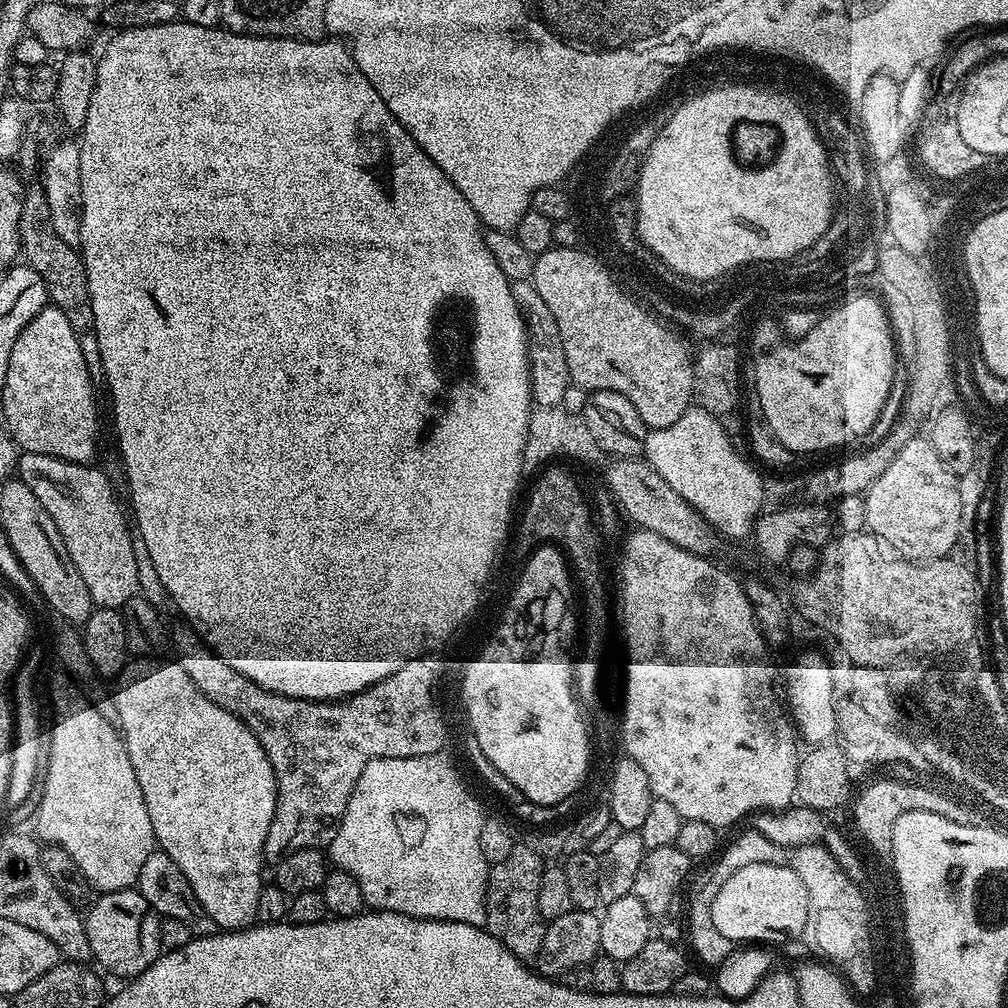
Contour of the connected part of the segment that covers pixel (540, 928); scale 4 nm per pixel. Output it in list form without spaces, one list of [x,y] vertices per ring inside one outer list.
[[[512,851],[502,862],[488,869],[486,890],[486,927],[488,932],[519,960],[535,961],[542,950],[546,921],[538,910],[538,882],[542,882],[546,864],[541,853]]]

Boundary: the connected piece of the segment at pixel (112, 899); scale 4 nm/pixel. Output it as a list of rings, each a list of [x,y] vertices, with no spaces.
[[[135,887],[97,895],[84,916],[84,929],[90,942],[92,960],[105,973],[113,972],[123,978],[142,974],[162,954],[160,921],[161,917],[152,911],[146,898],[142,898]]]

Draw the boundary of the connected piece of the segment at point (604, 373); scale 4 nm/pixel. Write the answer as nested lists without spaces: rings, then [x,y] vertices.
[[[553,247],[547,248],[536,256],[536,265],[532,271],[532,285],[542,294],[546,306],[550,306],[550,314],[554,314],[554,322],[558,322],[558,334],[562,334],[562,350],[566,350],[566,366],[570,366],[572,383],[588,392],[598,390],[615,390],[630,398],[634,410],[642,418],[644,427],[665,428],[682,414],[687,412],[693,403],[692,387],[695,378],[692,376],[693,357],[688,357],[688,348],[664,324],[657,327],[652,320],[645,319],[632,304],[621,296],[608,276],[600,267],[589,259],[589,254],[578,249],[568,252],[557,252]]]

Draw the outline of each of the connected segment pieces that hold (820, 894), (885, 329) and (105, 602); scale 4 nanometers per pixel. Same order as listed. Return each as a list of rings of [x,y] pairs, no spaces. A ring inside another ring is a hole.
[[[754,830],[747,831],[738,833],[729,844],[727,841],[723,845],[722,851],[715,857],[714,863],[716,865],[713,866],[712,872],[708,872],[703,877],[702,883],[712,884],[712,893],[716,896],[722,882],[726,882],[726,878],[730,878],[730,874],[738,874],[738,870],[742,870],[742,866],[746,866],[748,863],[777,864],[794,870],[794,874],[798,874],[798,878],[802,878],[802,884],[806,886],[806,894],[808,895],[808,913],[806,914],[806,926],[802,937],[803,943],[808,943],[809,950],[817,952],[815,954],[817,957],[823,958],[832,968],[836,969],[857,993],[871,993],[877,986],[878,979],[876,979],[876,964],[872,961],[874,937],[873,925],[870,923],[870,907],[868,900],[860,893],[858,886],[847,876],[846,870],[836,861],[830,848],[827,847],[824,851],[824,860],[828,860],[828,864],[824,864],[824,868],[820,868],[820,860],[812,860],[812,852],[820,852],[823,843],[807,844],[797,848],[783,848],[782,846],[774,846],[766,837]],[[828,868],[836,868],[836,876],[832,876],[832,872],[828,872]]]
[[[864,294],[856,298],[857,304],[848,304],[842,312],[834,313],[835,318],[822,326],[812,347],[804,348],[803,352],[774,346],[772,339],[765,332],[762,334],[760,345],[765,349],[760,361],[754,365],[758,407],[768,408],[765,424],[793,454],[820,452],[823,448],[848,444],[859,436],[867,437],[890,394],[892,380],[898,371],[898,353],[885,305]]]
[[[21,451],[18,479],[30,486],[30,494],[38,498],[42,510],[46,510],[54,520],[54,526],[58,526],[64,549],[70,554],[70,562],[74,562],[78,574],[82,574],[82,582],[86,582],[86,590],[90,590],[93,605],[123,609],[124,604],[137,595],[140,564],[136,561],[137,545],[125,505],[124,508],[120,505],[117,489],[112,487],[107,471],[100,469],[99,472],[96,466],[75,464],[57,456]]]

